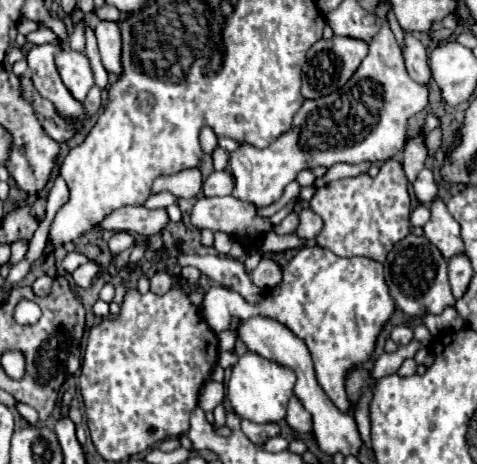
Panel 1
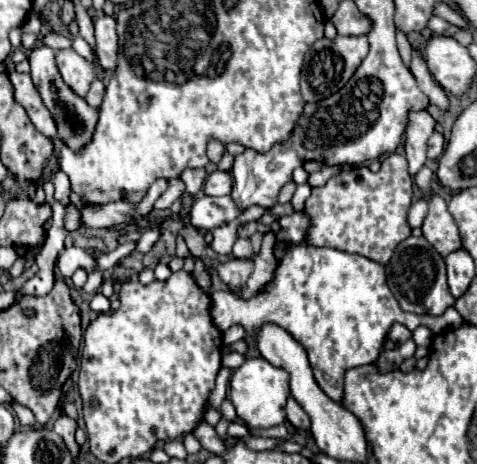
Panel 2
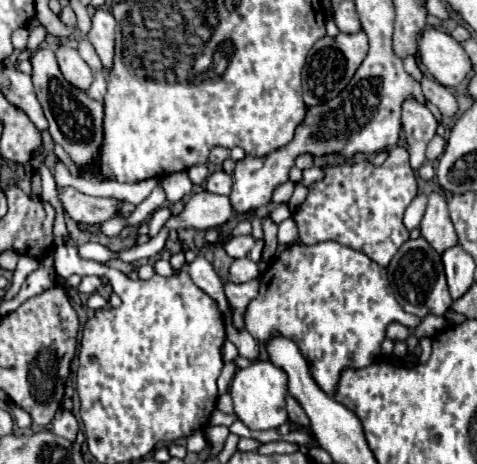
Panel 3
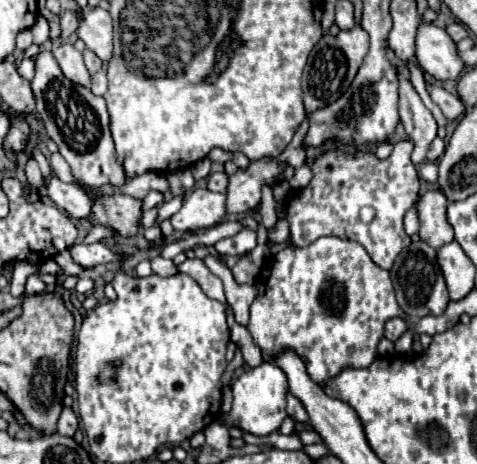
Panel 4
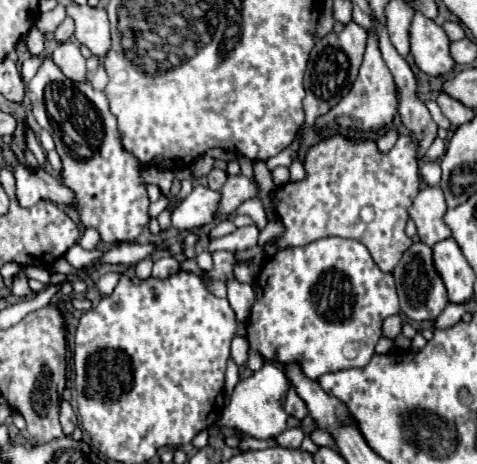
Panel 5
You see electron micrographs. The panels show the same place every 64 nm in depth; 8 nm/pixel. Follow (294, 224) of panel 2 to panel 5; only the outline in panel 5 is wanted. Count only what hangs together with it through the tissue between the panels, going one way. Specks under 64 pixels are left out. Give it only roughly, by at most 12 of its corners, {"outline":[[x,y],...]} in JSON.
{"outline":[[280,220],[268,222],[260,232],[258,246],[264,246],[284,234]]}

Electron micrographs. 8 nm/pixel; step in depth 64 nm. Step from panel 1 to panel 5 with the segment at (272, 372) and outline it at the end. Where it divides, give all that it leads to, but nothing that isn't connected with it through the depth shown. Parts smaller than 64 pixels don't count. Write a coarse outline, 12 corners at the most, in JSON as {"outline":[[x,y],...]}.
{"outline":[[266,362],[236,384],[216,424],[252,438],[286,430],[290,382]]}

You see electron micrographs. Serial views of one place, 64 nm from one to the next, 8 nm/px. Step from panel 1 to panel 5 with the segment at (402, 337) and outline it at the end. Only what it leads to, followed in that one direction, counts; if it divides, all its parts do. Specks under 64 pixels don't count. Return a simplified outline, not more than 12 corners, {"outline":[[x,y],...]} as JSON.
{"outline":[[390,316],[384,320],[382,332],[394,338],[402,332],[402,318]]}

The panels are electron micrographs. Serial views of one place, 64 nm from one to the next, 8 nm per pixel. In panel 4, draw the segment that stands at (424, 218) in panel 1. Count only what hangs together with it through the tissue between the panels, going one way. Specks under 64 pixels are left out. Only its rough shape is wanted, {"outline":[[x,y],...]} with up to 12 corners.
{"outline":[[412,208],[404,216],[404,228],[412,234],[420,226],[418,210]]}

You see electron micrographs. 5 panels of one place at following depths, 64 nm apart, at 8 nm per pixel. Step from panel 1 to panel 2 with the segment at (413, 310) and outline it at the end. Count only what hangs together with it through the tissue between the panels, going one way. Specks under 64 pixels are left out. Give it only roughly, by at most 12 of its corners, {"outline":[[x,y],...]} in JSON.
{"outline":[[408,236],[386,264],[404,312],[440,316],[456,302],[444,258]]}

